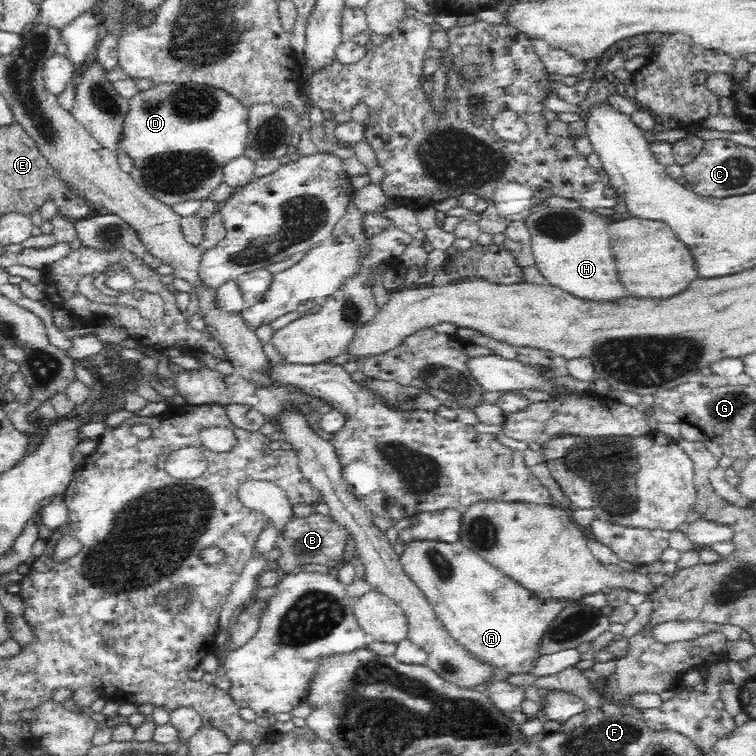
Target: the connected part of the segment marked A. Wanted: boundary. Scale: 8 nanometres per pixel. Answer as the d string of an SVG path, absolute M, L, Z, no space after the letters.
M410 539L405 542L399 561L405 576L426 597L440 627L469 656L475 658L479 664L494 668L496 672L512 675L526 674L526 676L534 674L538 658L544 654L542 638L559 610L570 603L555 600L542 601L534 593L530 594L526 589L520 590L516 582L506 578L475 550L466 547L461 541L450 544L436 539Z

